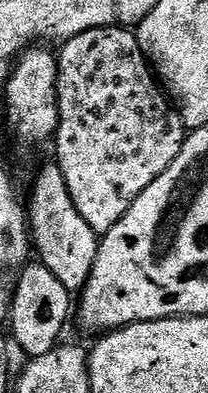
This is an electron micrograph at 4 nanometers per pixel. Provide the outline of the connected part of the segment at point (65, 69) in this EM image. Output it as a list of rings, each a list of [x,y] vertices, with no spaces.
[[[114,25],[87,29],[79,37],[60,44],[57,55],[57,156],[55,162],[67,181],[67,193],[79,209],[79,217],[91,225],[98,237],[115,229],[119,221],[135,205],[135,197],[166,171],[179,157],[187,134],[177,108],[167,98],[151,70],[149,60],[130,28]]]

